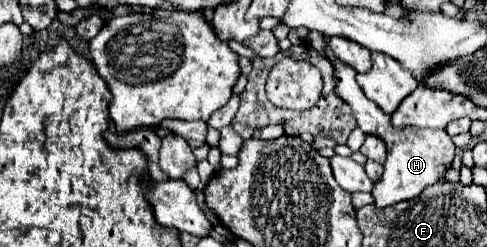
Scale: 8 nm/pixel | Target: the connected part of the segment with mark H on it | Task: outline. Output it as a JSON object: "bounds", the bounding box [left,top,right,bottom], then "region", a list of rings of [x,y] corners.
{"bounds":[327,47,455,207],"region":[[[327,47],[327,57],[335,67],[335,77],[337,77],[337,95],[347,101],[353,109],[353,115],[357,119],[357,127],[363,133],[371,133],[375,137],[381,137],[387,145],[387,161],[385,161],[385,171],[383,177],[375,183],[373,187],[373,197],[377,207],[389,207],[399,201],[415,199],[425,187],[435,185],[437,181],[443,179],[445,171],[451,167],[453,157],[455,157],[455,145],[453,139],[449,137],[447,131],[443,129],[419,129],[419,127],[403,127],[395,129],[391,125],[391,117],[385,115],[377,103],[367,99],[361,91],[361,87],[355,81],[355,69],[339,63],[339,59],[333,57],[333,53]]]}

